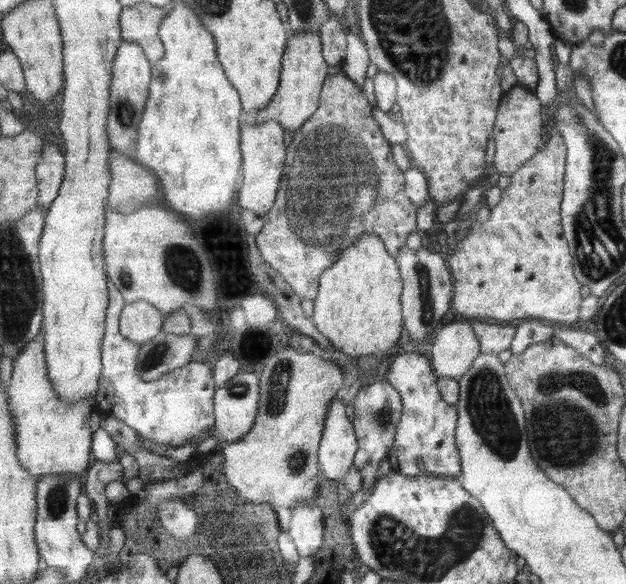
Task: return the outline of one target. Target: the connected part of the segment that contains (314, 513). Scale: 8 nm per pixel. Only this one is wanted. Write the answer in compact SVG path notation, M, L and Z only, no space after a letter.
M317 504L298 505L289 533L297 545L299 555L313 557L324 546L324 512Z

